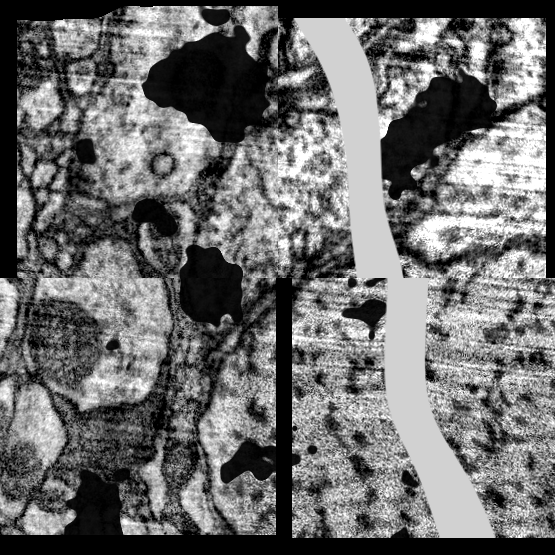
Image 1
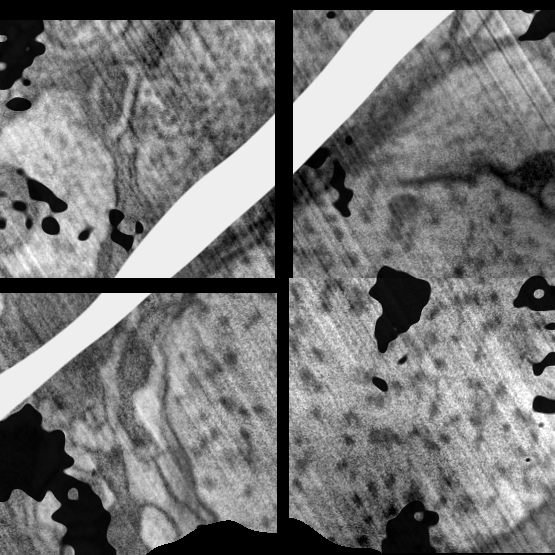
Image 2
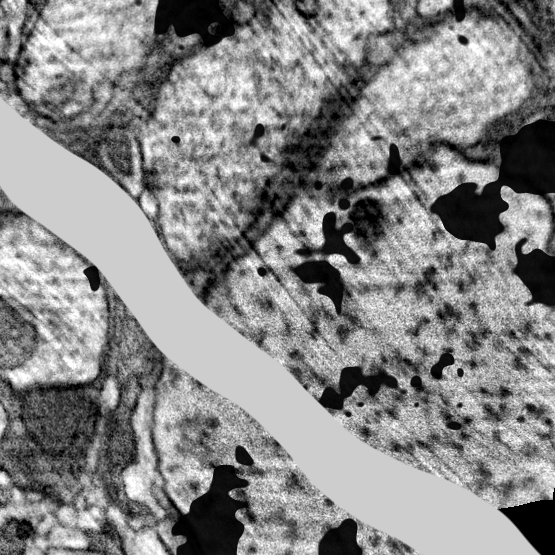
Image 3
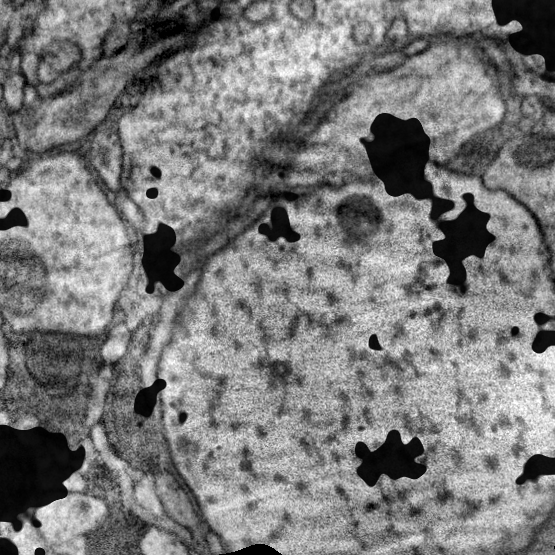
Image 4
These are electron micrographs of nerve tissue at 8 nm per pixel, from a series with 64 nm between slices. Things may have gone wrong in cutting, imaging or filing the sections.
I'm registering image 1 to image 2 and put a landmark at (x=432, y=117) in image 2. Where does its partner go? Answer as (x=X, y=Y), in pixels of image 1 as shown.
(x=454, y=196)

